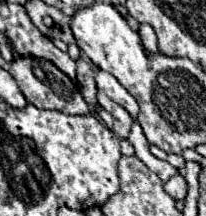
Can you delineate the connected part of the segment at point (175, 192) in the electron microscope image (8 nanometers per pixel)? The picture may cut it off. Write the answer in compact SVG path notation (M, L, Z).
M176 174L176 176L172 176L170 180L164 182L164 190L166 190L174 200L184 200L184 198L186 198L186 180L184 180L180 174Z

